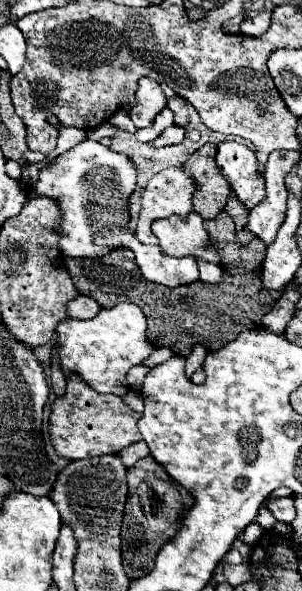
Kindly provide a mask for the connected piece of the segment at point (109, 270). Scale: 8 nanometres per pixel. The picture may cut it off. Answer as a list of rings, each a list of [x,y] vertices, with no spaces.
[[[221,211],[217,219],[207,219],[203,225],[211,239],[217,241],[217,251],[223,257],[223,277],[217,285],[195,281],[185,287],[165,287],[151,283],[141,275],[133,253],[125,247],[113,249],[101,259],[65,259],[65,267],[71,273],[77,291],[93,297],[101,307],[109,309],[123,301],[139,305],[147,317],[147,337],[153,347],[167,347],[181,357],[187,357],[195,343],[201,343],[207,351],[217,351],[231,339],[237,339],[245,327],[259,329],[263,315],[273,307],[281,291],[269,293],[261,287],[265,243],[259,237],[255,237],[249,247],[241,247],[235,237],[233,219],[225,211]]]

